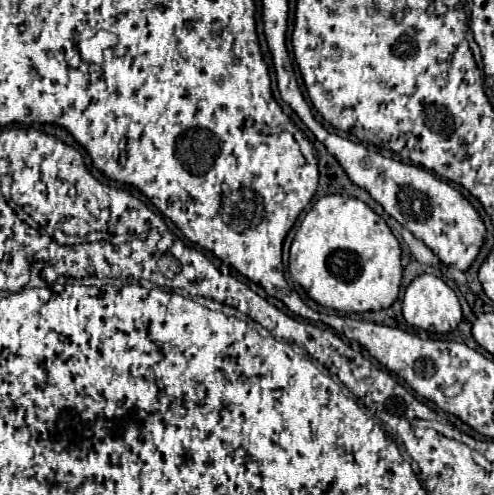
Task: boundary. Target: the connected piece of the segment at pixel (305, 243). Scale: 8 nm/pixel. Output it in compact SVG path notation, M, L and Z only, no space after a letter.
M325 195L297 227L289 275L319 305L343 313L363 313L391 307L401 289L401 245L389 225L357 197Z

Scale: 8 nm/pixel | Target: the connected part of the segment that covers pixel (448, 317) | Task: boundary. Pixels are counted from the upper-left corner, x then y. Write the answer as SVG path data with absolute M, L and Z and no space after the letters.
M419 275L411 281L411 285L405 289L403 297L403 317L409 325L421 327L429 333L449 333L461 323L461 305L455 295L455 291L437 279L435 275Z

